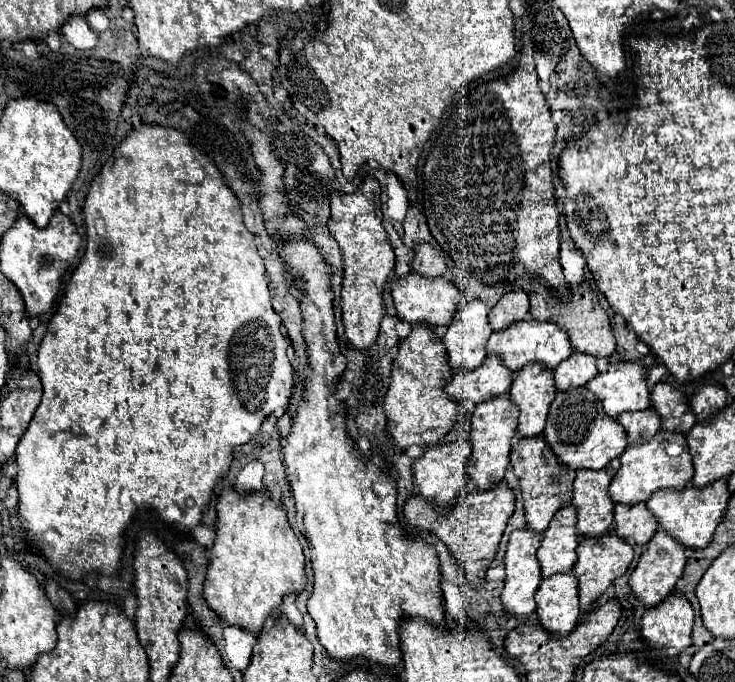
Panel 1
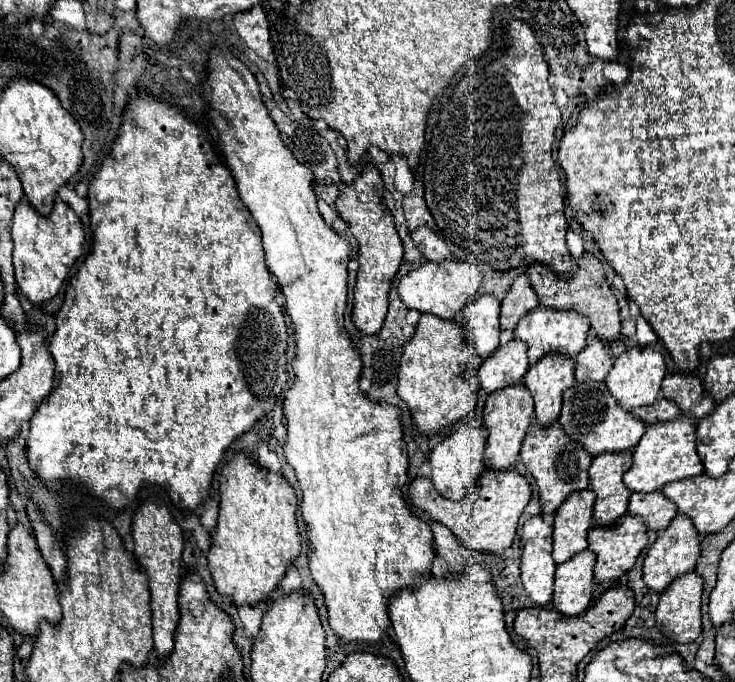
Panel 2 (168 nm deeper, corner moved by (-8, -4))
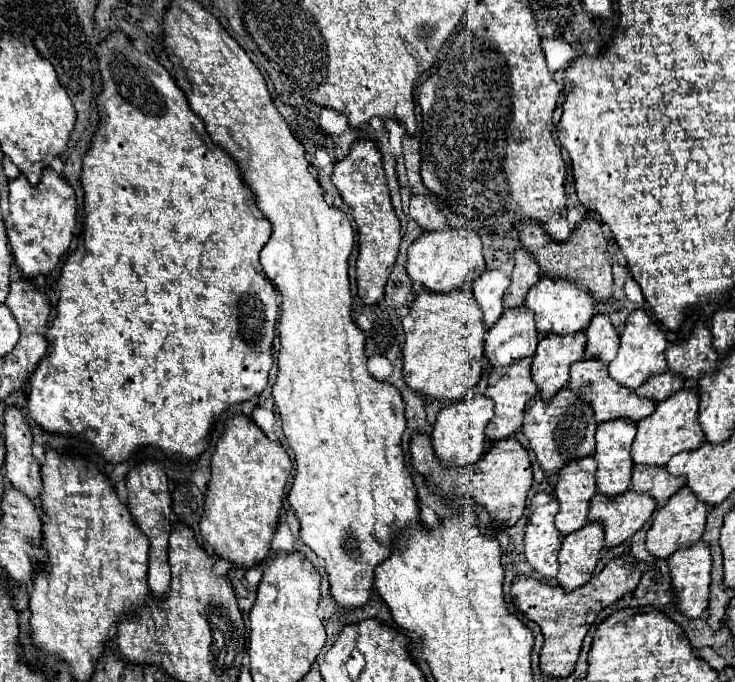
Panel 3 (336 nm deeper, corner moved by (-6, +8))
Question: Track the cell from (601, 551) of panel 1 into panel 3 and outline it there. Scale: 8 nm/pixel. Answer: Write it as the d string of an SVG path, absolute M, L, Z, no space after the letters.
M635 490L607 500L607 496L595 494L589 508L589 522L601 522L605 526L605 542L617 546L631 538L653 514L655 498L639 494Z

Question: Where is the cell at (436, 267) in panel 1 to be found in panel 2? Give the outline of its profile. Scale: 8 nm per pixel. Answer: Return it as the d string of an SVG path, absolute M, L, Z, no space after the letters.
M425 226L417 228L411 234L411 238L413 238L415 246L419 248L419 252L425 256L425 260L429 260L429 262L437 262L439 264L441 260L447 260L449 254L451 254L449 248L447 248L447 244L435 232L431 232Z

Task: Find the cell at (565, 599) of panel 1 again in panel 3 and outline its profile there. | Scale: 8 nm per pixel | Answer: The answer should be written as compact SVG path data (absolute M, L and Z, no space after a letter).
M589 522L581 530L571 532L563 538L563 546L559 552L559 574L557 580L563 588L575 590L589 582L599 552L605 546L603 526L599 522Z

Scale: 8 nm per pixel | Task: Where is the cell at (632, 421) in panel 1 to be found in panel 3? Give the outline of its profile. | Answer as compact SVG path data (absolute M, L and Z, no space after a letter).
M663 372L659 376L651 376L651 380L643 382L635 392L639 396L645 398L653 398L653 400L667 400L671 394L679 392L685 384L685 378L675 374L675 372Z

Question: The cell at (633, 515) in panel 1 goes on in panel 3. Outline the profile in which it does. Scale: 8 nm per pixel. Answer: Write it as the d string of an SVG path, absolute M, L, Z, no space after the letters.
M633 468L631 484L635 492L649 492L657 502L665 502L685 486L683 476L671 476L667 468Z

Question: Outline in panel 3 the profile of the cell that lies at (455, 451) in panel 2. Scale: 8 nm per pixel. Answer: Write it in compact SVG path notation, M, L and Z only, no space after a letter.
M479 394L479 396L471 396L459 402L453 402L445 408L441 408L441 412L437 414L437 420L433 424L433 432L431 432L431 440L433 440L433 448L435 454L439 456L439 460L443 464L459 464L459 466L467 466L467 464L475 464L481 454L485 452L485 426L487 422L493 418L493 402L491 398Z

